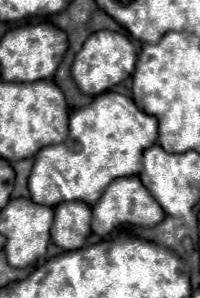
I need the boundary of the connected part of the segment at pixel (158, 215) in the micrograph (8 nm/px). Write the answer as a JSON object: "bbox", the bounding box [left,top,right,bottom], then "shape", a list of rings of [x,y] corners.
{"bbox":[92,177,164,237],"shape":[[[120,177],[112,181],[100,201],[92,207],[92,231],[100,237],[110,235],[112,231],[120,229],[122,225],[138,225],[138,227],[154,227],[164,219],[162,207],[152,199],[148,189],[140,183],[138,177]]]}

